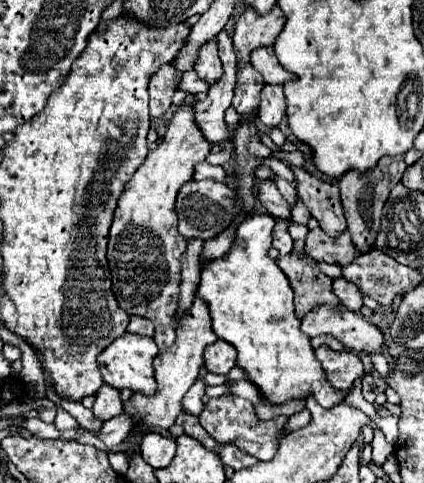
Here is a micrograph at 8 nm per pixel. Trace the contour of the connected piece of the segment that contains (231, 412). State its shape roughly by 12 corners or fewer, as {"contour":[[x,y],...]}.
{"contour":[[240,397],[211,398],[200,425],[258,461],[276,453],[288,417],[260,421]]}

